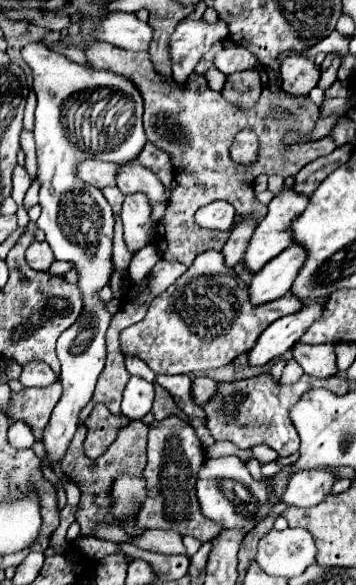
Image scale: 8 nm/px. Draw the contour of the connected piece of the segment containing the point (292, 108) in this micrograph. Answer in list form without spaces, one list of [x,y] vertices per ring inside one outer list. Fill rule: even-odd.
[[[90,43],[88,49],[84,51],[86,53],[86,59],[88,59],[88,65],[96,67],[96,69],[112,69],[128,79],[134,81],[134,85],[140,89],[142,97],[144,97],[144,131],[146,131],[146,137],[150,143],[154,143],[158,149],[166,151],[170,155],[170,163],[174,167],[174,181],[176,181],[176,189],[172,191],[170,195],[170,203],[166,207],[166,213],[162,217],[162,223],[158,223],[158,251],[162,255],[162,259],[168,259],[168,261],[180,261],[184,263],[186,267],[192,265],[192,261],[204,253],[204,251],[220,251],[224,247],[224,243],[228,241],[228,235],[232,233],[234,225],[240,223],[240,219],[244,217],[252,217],[252,219],[264,219],[264,213],[266,213],[266,205],[258,203],[256,199],[256,193],[252,189],[252,181],[266,173],[266,175],[282,175],[282,177],[292,177],[296,175],[304,165],[312,163],[314,159],[322,157],[322,155],[328,155],[336,149],[336,143],[332,137],[324,137],[320,141],[314,141],[314,143],[298,143],[294,147],[284,147],[284,143],[280,141],[280,137],[284,135],[284,131],[302,131],[302,133],[310,133],[312,131],[312,125],[316,123],[318,119],[318,107],[310,101],[310,99],[304,99],[304,101],[298,101],[298,99],[292,99],[288,95],[274,95],[268,87],[268,83],[264,85],[262,89],[262,97],[258,99],[258,103],[252,107],[252,109],[240,109],[232,103],[228,103],[220,93],[208,89],[206,85],[206,79],[204,75],[198,75],[198,73],[192,73],[188,77],[188,81],[184,85],[176,83],[172,77],[164,77],[160,75],[152,61],[150,61],[150,53],[148,51],[124,51],[120,47],[114,47],[114,45],[108,45],[108,43]],[[276,111],[284,111],[288,113],[288,119],[282,119],[278,121],[276,119]],[[244,127],[250,127],[258,133],[258,139],[260,139],[260,153],[258,153],[258,161],[252,165],[252,167],[244,167],[244,165],[238,165],[230,159],[230,153],[228,153],[228,147],[232,145],[234,141],[234,135],[244,129]],[[212,201],[228,201],[234,209],[236,209],[236,221],[234,225],[228,229],[228,231],[218,231],[218,229],[204,229],[200,225],[196,225],[194,221],[194,213],[212,203]]]

